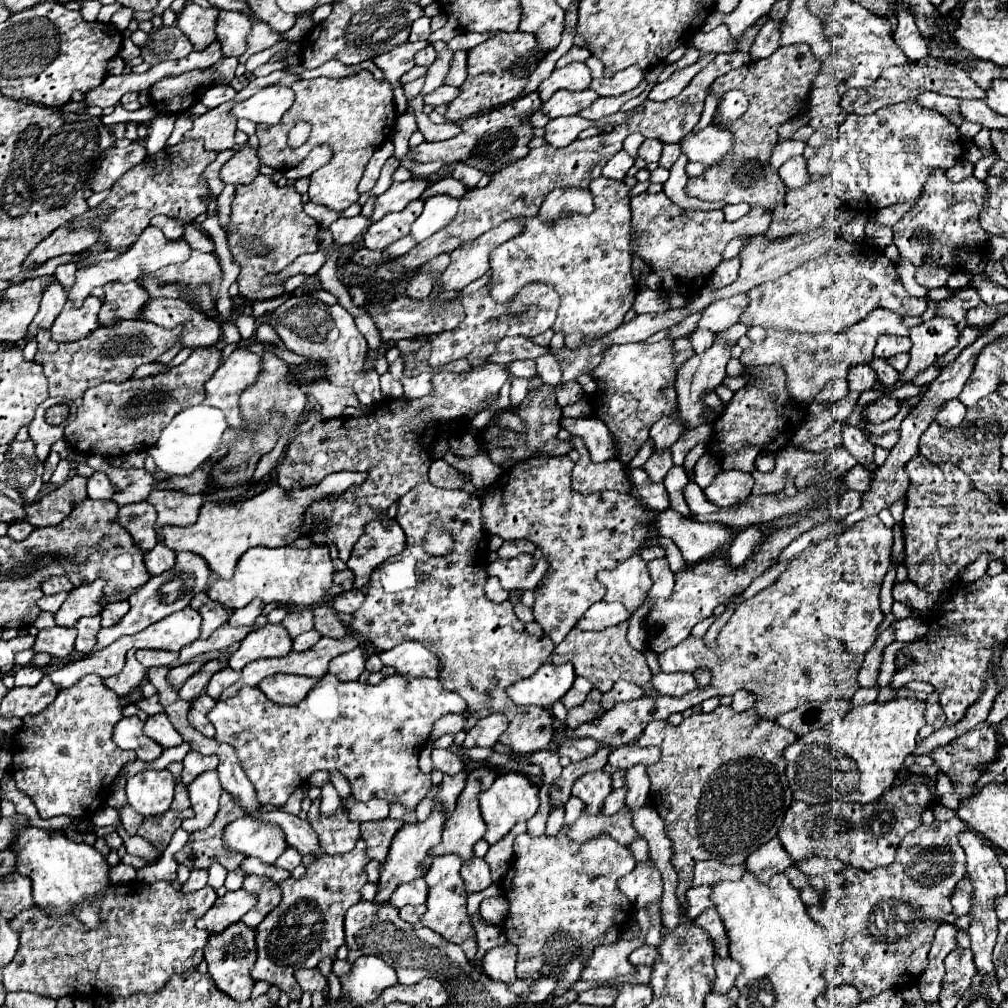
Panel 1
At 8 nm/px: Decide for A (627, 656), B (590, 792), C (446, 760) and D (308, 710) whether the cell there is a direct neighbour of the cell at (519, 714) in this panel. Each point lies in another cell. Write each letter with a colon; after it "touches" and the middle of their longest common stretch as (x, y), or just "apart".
A: touches (552, 652)
B: apart
C: apart
D: touches (453, 692)

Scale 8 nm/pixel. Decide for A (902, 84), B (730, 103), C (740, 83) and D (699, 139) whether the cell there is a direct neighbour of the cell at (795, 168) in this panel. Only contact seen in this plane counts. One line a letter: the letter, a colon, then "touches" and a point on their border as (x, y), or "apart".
A: apart
B: apart
C: touches (781, 179)
D: apart

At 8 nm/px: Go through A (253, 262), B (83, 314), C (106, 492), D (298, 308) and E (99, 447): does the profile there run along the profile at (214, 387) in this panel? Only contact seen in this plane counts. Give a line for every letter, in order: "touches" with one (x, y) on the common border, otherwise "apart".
A: apart
B: apart
C: apart
D: apart
E: touches (207, 381)

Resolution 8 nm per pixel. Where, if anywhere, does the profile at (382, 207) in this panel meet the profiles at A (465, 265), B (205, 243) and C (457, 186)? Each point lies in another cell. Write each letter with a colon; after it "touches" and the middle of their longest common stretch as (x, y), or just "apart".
A: apart
B: apart
C: touches (425, 189)

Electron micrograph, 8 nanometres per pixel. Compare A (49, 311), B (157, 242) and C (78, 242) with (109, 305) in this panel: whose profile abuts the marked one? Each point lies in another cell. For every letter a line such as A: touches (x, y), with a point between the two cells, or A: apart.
A: apart
B: touches (120, 282)
C: apart

